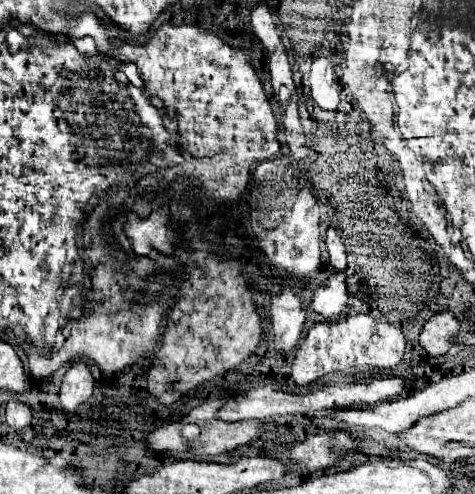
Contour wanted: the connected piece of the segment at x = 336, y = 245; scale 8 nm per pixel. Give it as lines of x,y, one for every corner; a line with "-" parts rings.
334,228
326,230
326,248
330,254
330,264
334,266
336,272
344,272
348,266
348,256
346,256
346,246
342,244
340,236
336,234

